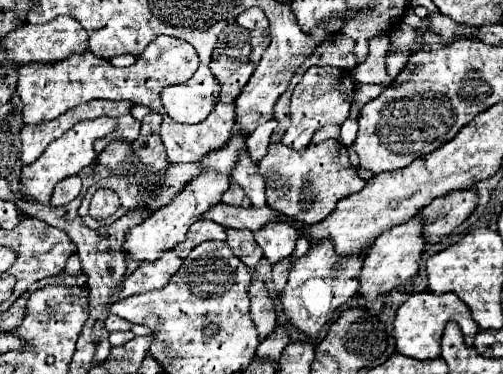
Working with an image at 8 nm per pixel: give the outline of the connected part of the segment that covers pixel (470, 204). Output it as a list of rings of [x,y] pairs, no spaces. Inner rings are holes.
[[[474,189],[450,191],[448,195],[434,199],[426,209],[420,211],[424,223],[424,241],[440,243],[474,211],[476,203],[478,197]]]

